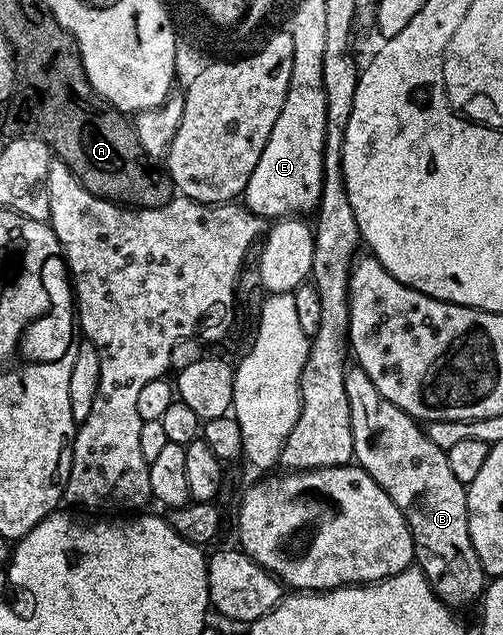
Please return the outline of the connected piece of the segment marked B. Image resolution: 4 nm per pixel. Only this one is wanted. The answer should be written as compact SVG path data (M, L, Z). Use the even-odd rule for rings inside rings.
M357 364L348 365L345 371L345 396L349 396L349 416L353 424L354 461L383 489L397 504L399 511L407 517L407 527L413 536L415 549L414 565L429 580L433 592L449 607L471 606L480 601L485 589L485 575L481 568L481 560L477 560L477 552L473 548L473 540L469 536L469 520L467 519L467 486L457 476L453 476L453 468L449 468L446 450L437 448L433 440L429 440L426 429L397 404L385 400L381 392L369 380L369 376Z

